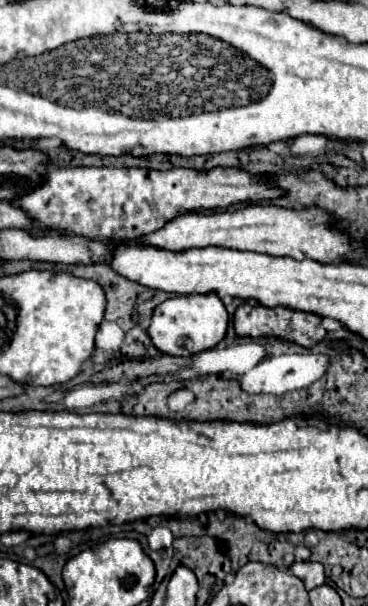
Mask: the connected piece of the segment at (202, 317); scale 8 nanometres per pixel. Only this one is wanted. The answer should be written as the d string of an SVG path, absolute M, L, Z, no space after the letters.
M190 294L174 296L156 306L148 336L156 350L168 356L194 356L198 352L214 348L226 334L228 312L216 294Z

